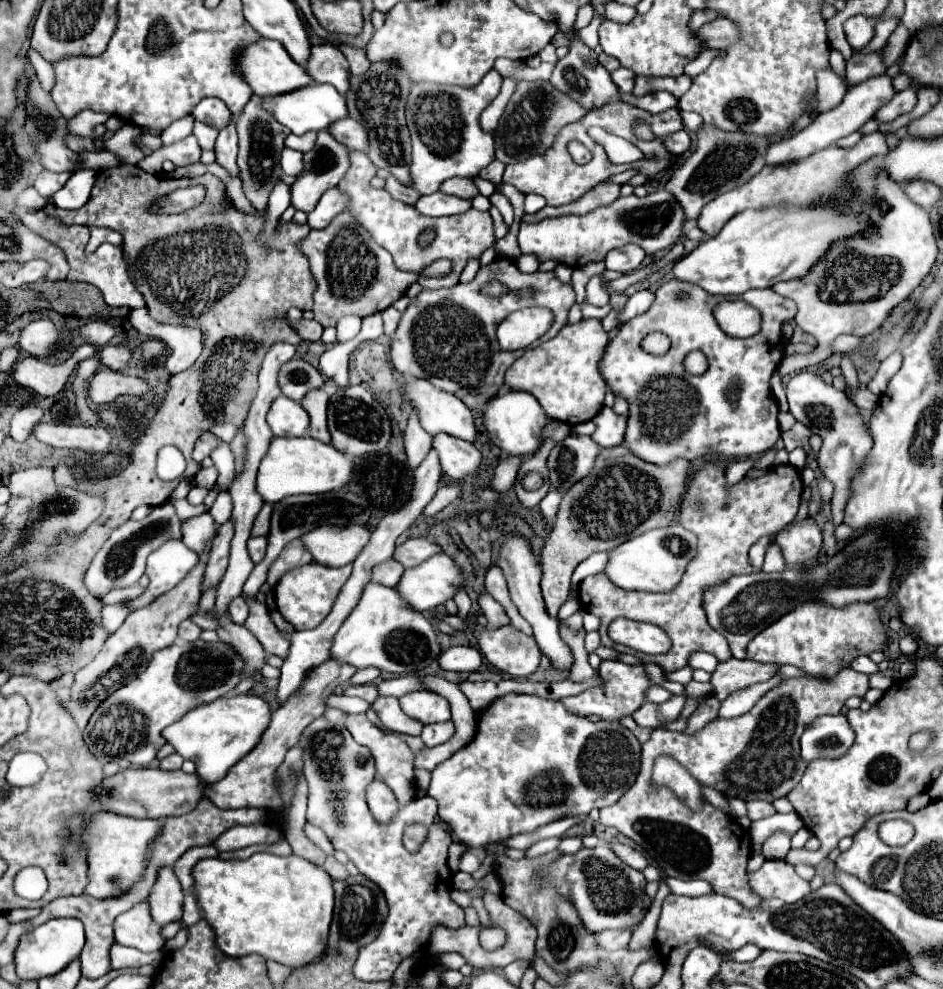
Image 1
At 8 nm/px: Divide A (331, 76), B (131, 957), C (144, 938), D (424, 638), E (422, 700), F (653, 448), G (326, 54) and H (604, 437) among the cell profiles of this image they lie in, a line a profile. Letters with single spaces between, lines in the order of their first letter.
A G
B
C
D
E
F
H

